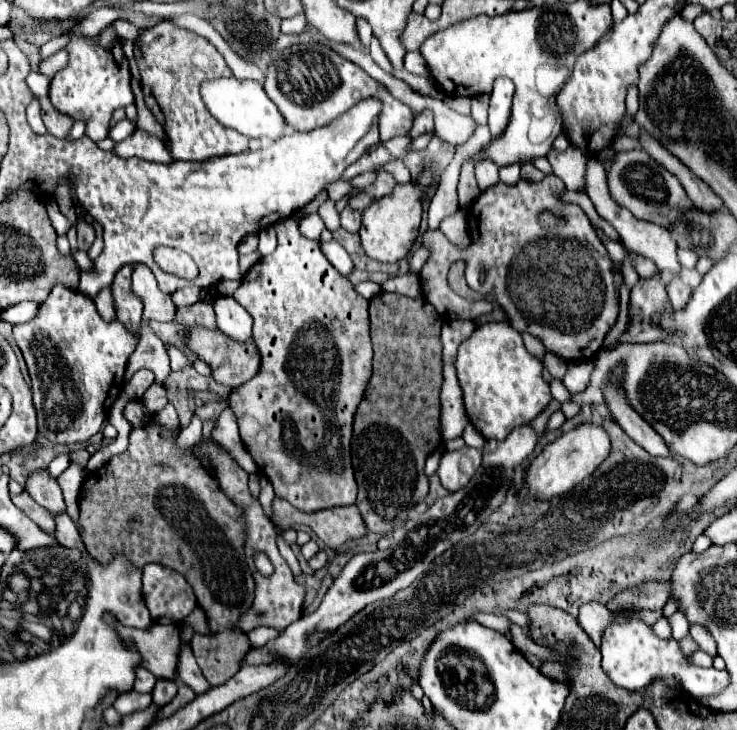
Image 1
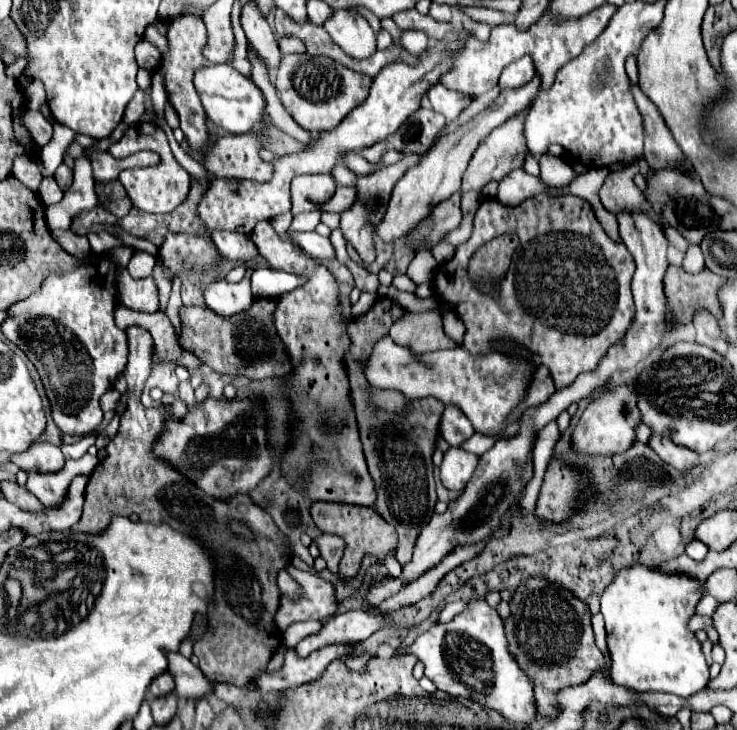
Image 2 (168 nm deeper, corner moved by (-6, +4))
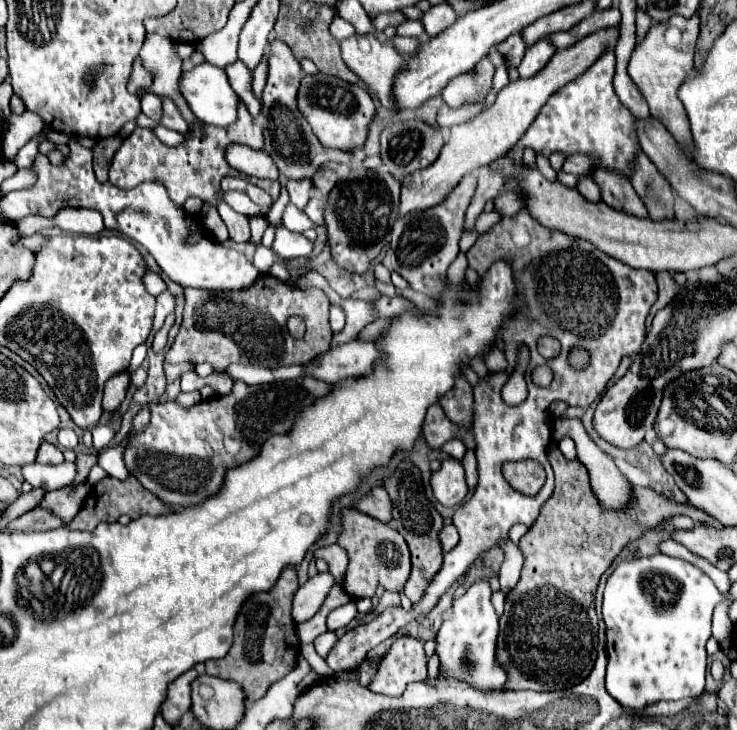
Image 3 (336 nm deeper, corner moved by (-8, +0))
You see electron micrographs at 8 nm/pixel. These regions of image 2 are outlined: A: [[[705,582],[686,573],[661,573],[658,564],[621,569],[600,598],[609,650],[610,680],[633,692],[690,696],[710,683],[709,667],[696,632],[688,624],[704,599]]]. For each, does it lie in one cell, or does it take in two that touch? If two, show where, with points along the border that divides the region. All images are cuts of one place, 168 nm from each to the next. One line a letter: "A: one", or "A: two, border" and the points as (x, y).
A: one

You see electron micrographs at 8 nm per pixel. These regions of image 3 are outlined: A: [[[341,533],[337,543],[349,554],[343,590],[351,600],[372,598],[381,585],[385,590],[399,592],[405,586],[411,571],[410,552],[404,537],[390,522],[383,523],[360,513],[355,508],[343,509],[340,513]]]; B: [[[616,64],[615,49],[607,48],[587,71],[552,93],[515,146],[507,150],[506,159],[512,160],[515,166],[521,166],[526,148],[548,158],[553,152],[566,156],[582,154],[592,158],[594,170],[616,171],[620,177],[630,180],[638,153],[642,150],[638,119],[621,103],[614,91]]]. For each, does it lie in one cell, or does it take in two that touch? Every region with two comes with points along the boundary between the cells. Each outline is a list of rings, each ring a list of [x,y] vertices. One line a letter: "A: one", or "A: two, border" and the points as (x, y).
A: one
B: one

